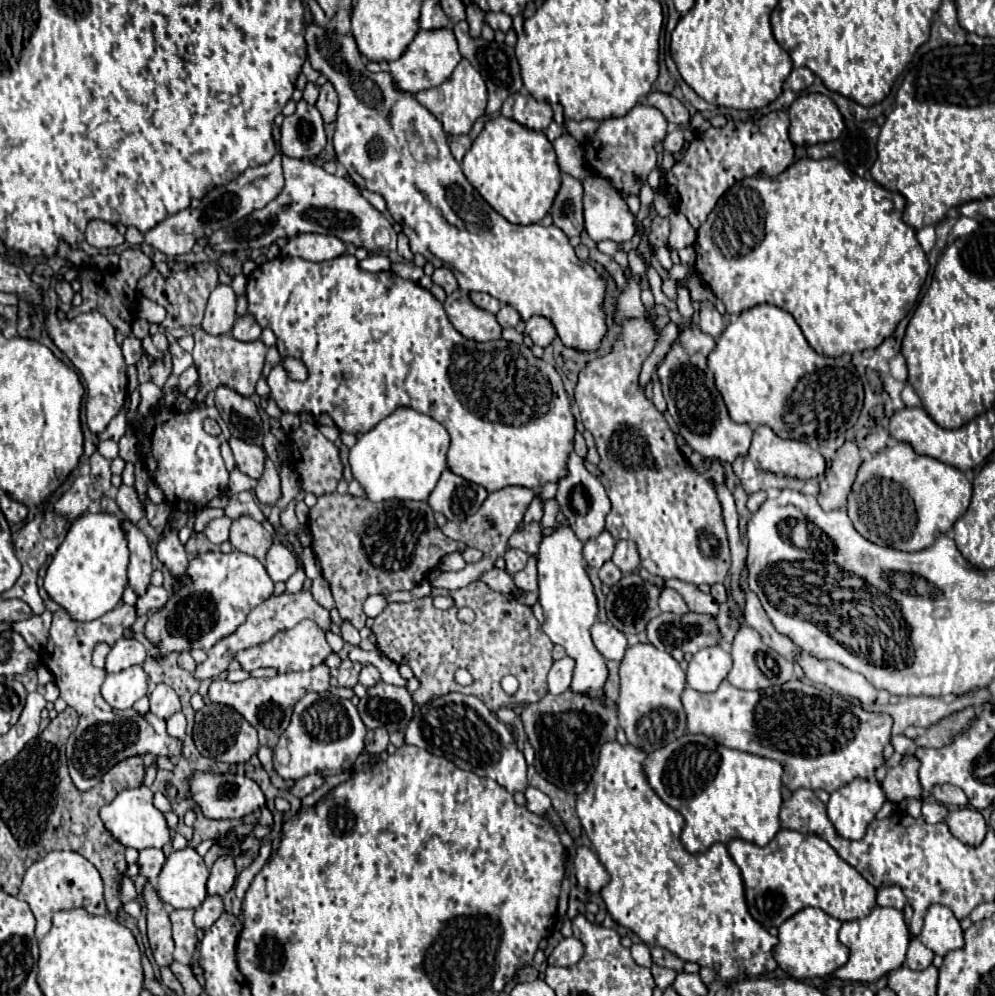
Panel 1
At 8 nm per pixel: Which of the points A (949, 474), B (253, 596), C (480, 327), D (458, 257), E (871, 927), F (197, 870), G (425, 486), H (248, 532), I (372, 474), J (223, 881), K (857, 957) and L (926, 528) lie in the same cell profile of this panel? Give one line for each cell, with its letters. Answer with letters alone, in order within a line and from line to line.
A L
B
C
D
E K
F
G I
H
J

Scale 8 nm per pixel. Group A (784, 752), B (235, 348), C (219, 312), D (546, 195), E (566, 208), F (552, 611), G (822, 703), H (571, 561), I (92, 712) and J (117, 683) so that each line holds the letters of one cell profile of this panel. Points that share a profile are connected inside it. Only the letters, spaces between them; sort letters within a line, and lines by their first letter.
A G
B
C
D
E
F H
I
J

